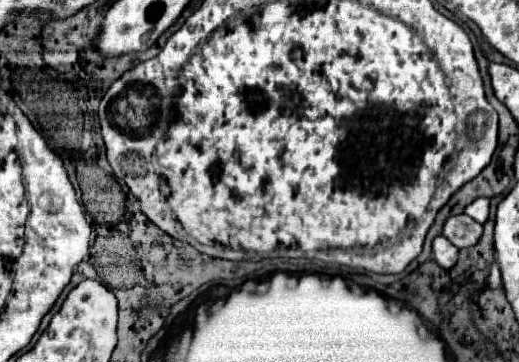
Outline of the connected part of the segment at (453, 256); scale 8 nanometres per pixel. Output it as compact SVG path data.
M438 235L432 243L432 253L434 253L434 259L440 267L444 269L452 269L458 261L458 247L454 247L444 235Z

